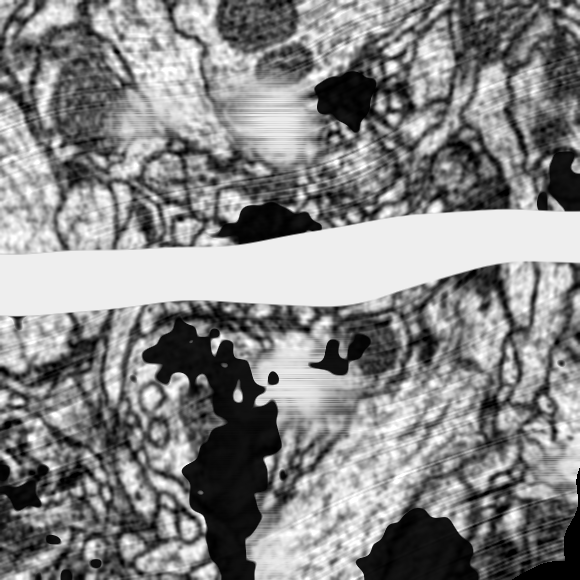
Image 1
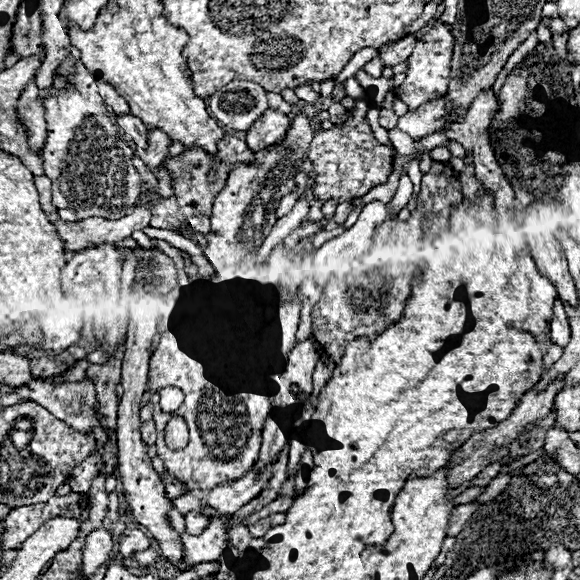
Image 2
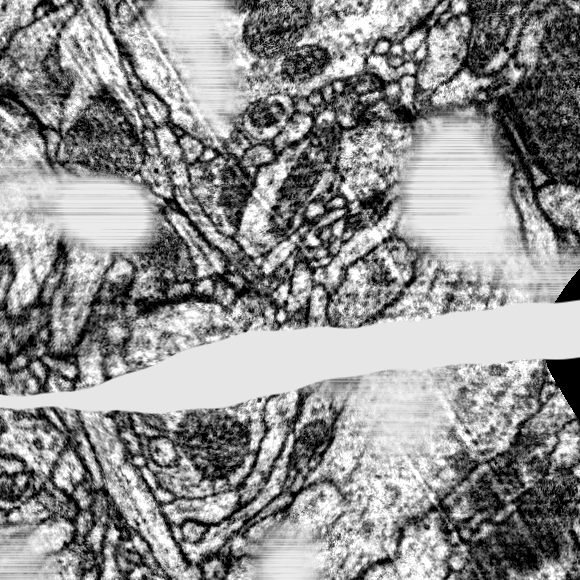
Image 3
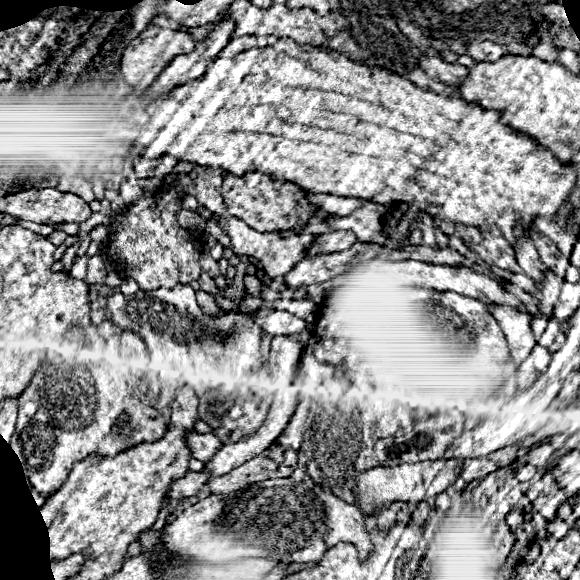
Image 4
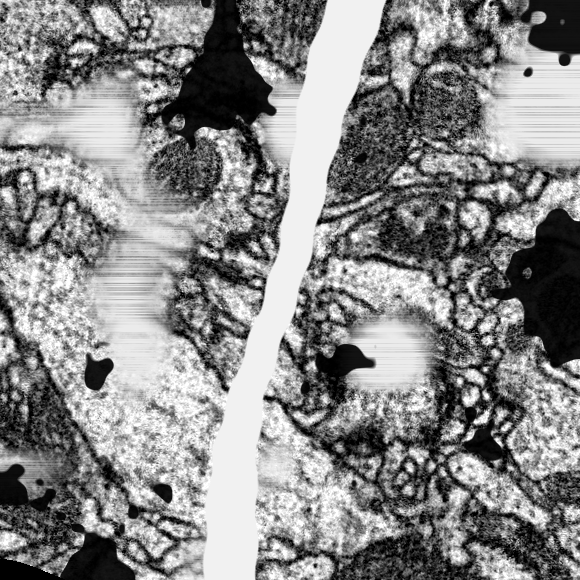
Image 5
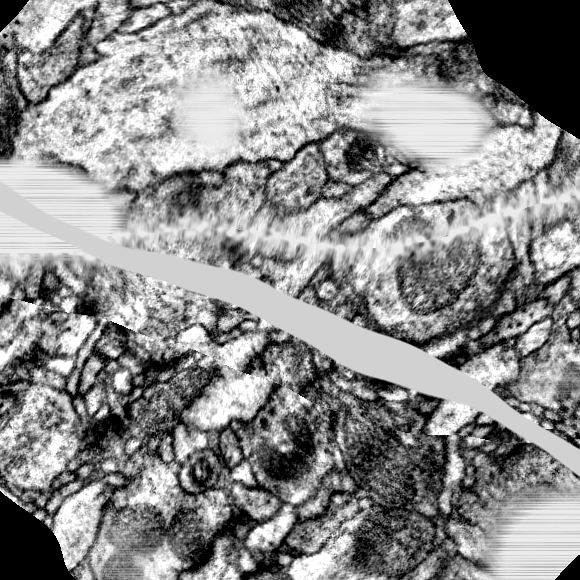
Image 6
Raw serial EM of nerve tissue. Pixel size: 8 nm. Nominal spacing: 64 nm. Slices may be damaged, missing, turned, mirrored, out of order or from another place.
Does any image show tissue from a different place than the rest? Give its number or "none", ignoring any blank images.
none

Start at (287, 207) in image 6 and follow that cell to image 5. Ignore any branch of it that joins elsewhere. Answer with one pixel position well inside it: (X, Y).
(193, 312)

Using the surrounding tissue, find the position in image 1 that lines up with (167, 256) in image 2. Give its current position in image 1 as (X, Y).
(158, 211)

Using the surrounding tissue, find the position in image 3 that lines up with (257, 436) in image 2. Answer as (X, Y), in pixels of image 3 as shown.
(255, 454)

